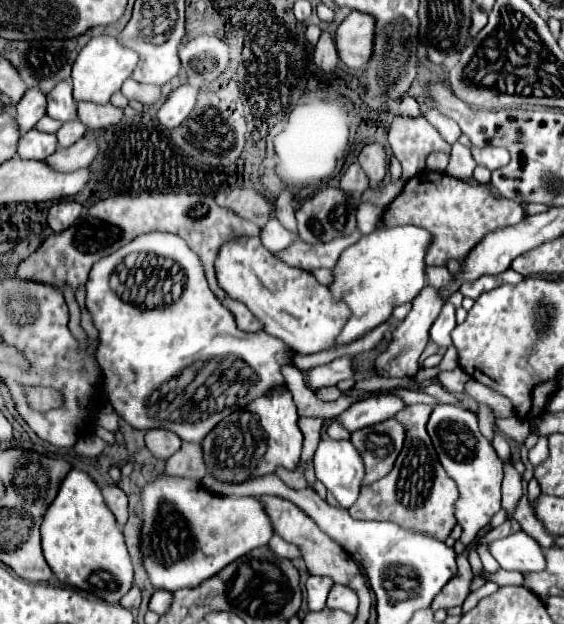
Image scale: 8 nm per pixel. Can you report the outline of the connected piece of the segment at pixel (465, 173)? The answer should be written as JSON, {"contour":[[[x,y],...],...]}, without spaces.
{"contour":[[[454,143],[451,147],[451,157],[446,169],[449,175],[460,179],[472,177],[477,163],[472,157],[470,149],[461,143]]]}

